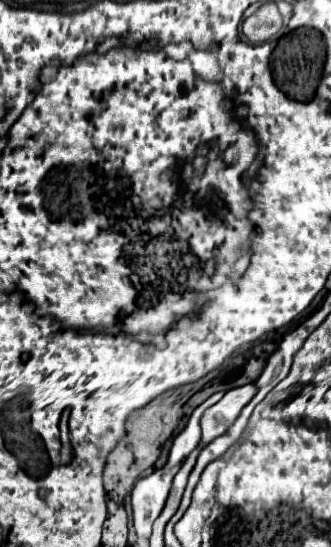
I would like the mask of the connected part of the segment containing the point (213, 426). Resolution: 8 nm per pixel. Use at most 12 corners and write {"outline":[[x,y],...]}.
{"outline":[[255,384],[229,390],[201,416],[209,444],[235,422],[257,392]]}

